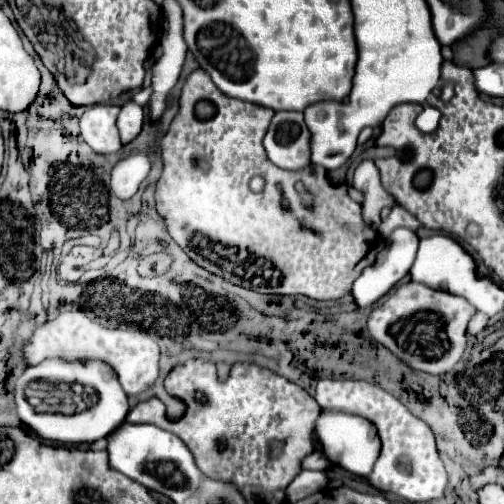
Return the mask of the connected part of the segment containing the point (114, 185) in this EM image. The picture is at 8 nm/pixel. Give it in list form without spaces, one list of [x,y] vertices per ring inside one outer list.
[[[144,155],[120,159],[110,173],[110,191],[120,199],[130,199],[150,171],[150,161]]]

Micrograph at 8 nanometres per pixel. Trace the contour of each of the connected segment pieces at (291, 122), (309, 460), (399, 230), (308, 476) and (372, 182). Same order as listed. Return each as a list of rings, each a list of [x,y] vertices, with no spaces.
[[[278,111],[264,137],[268,159],[280,169],[300,171],[310,165],[310,131],[302,113]]]
[[[314,451],[312,455],[304,457],[304,461],[300,465],[302,465],[302,469],[328,469],[330,463],[320,451]]]
[[[396,227],[392,233],[390,233],[390,245],[388,249],[382,249],[380,255],[376,257],[376,263],[366,267],[360,277],[352,283],[352,295],[358,303],[358,307],[368,307],[372,305],[374,301],[378,301],[384,293],[388,293],[412,267],[414,263],[414,257],[416,257],[416,249],[418,249],[418,235],[408,229],[408,227]]]
[[[300,471],[286,489],[286,501],[296,503],[296,501],[320,491],[322,487],[326,487],[326,483],[328,483],[326,471]]]
[[[362,161],[354,171],[354,189],[364,195],[362,203],[362,221],[364,225],[378,229],[380,227],[380,211],[388,205],[394,205],[394,197],[388,195],[380,183],[378,169],[372,161]]]

